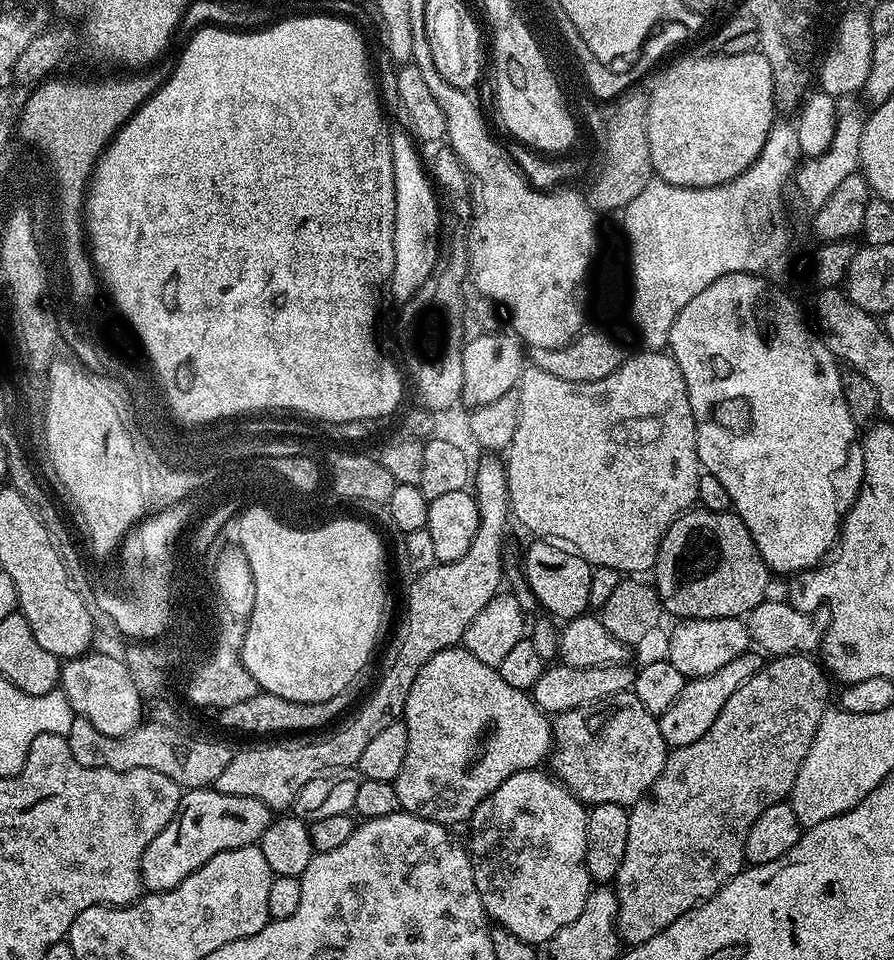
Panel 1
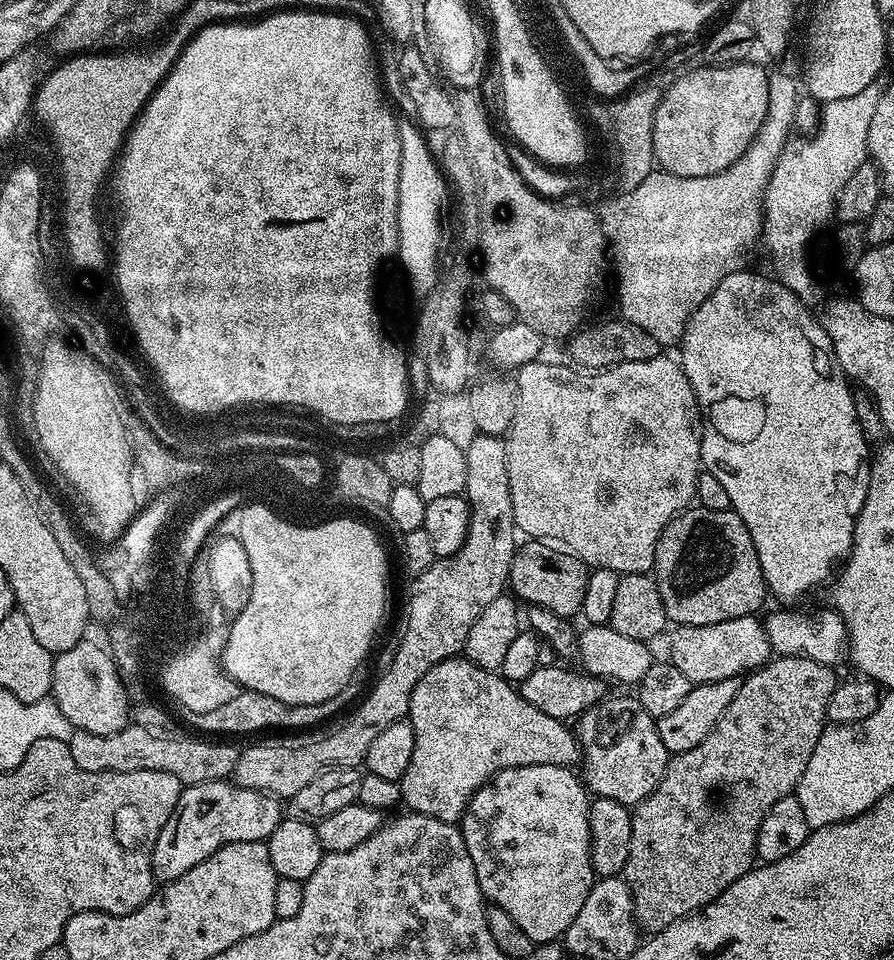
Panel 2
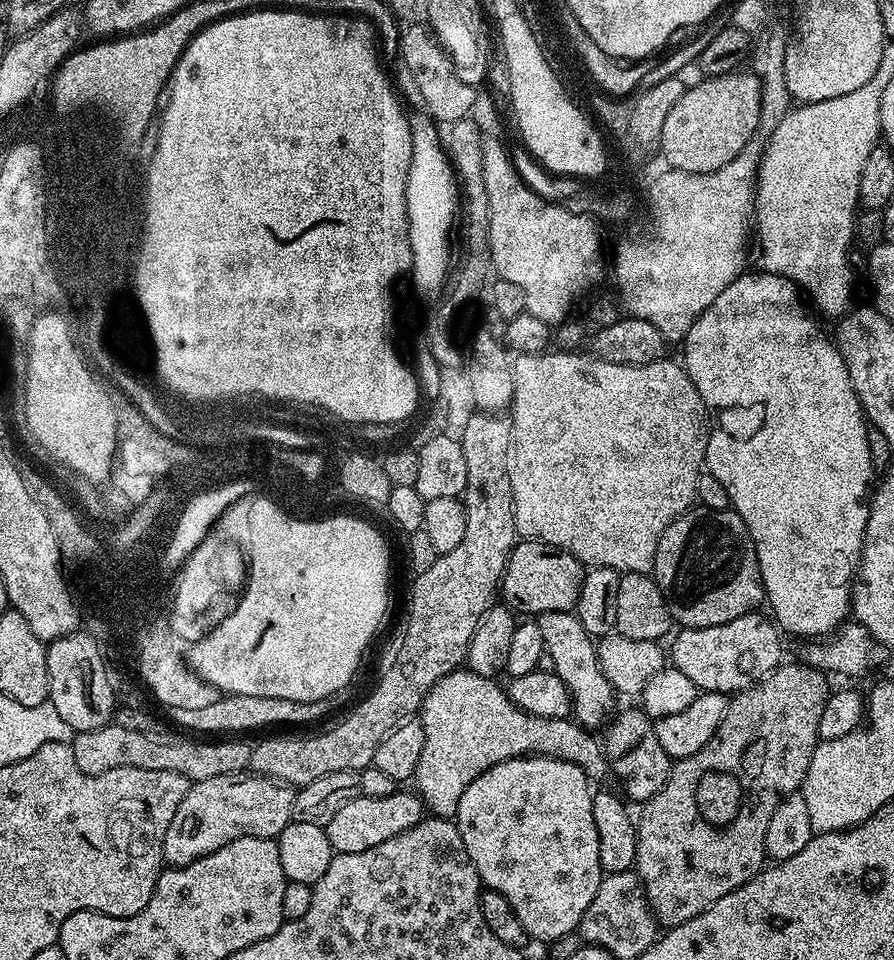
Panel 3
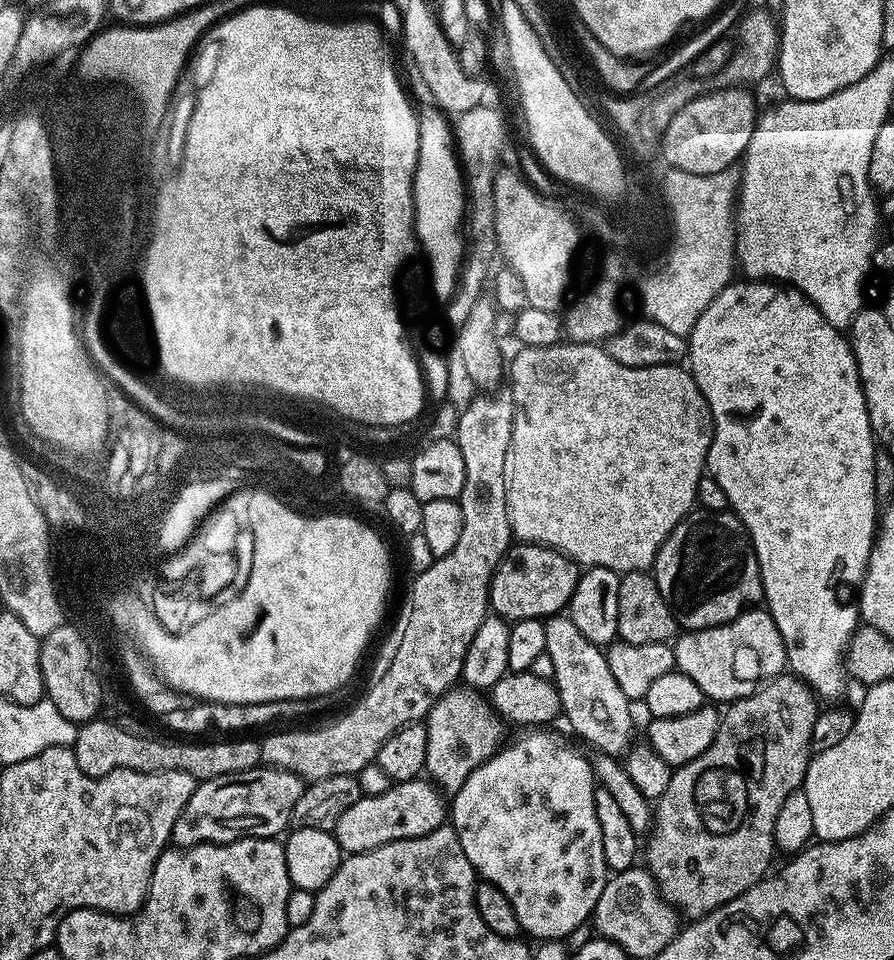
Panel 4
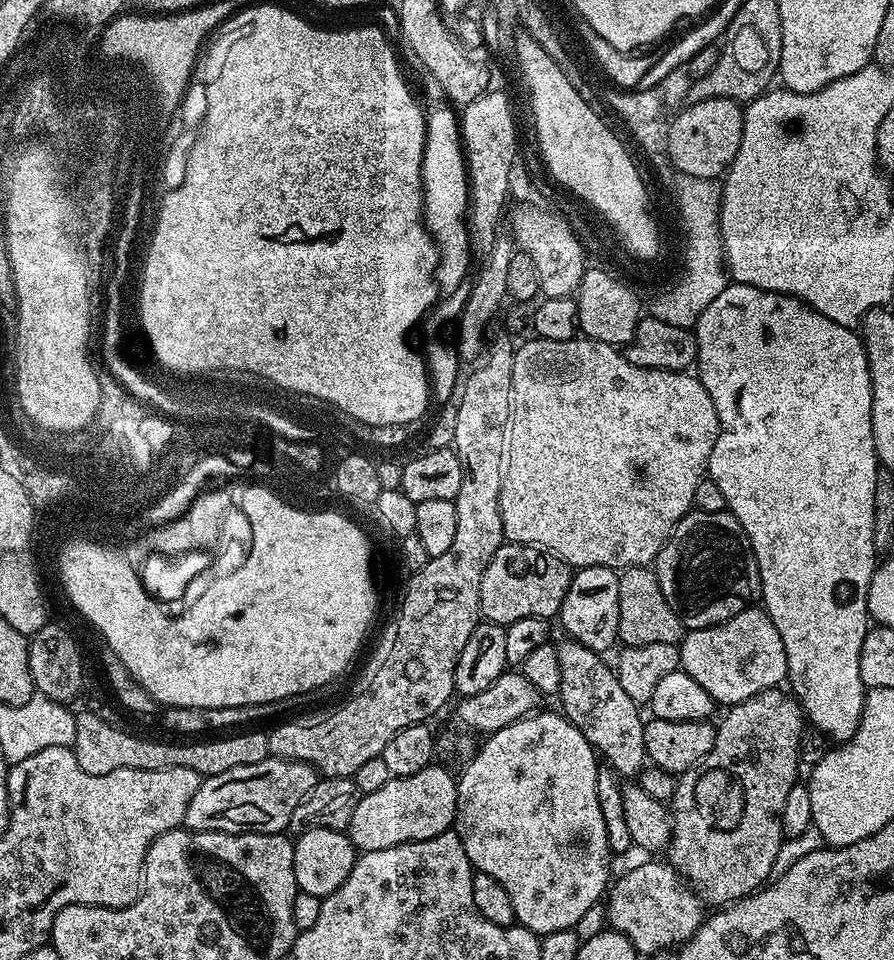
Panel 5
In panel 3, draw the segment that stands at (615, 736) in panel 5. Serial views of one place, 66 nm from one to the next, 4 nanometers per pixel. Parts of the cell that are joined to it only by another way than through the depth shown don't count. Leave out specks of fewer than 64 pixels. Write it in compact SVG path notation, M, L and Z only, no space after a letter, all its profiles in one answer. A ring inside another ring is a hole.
M544 612L541 616L535 617L535 622L542 634L544 652L550 654L554 662L556 676L562 678L562 682L572 694L572 710L576 723L589 730L597 730L596 728L600 727L603 729L613 715L612 707L615 706L616 700L618 701L618 696L606 674L602 674L594 637L588 633L586 626L582 626L575 614Z

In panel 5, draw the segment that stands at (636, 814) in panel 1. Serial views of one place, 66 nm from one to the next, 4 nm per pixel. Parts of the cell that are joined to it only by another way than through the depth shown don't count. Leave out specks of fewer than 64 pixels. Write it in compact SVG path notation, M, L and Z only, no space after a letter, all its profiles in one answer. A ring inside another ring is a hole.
M779 687L767 688L765 692L754 694L742 702L731 705L724 716L724 721L716 724L716 737L714 746L706 758L702 758L692 768L679 773L676 781L676 792L672 795L670 801L670 811L672 813L672 840L668 843L666 849L667 863L676 869L676 873L681 878L688 881L688 885L696 892L697 896L708 906L727 906L736 903L737 900L744 899L745 896L751 896L753 892L764 887L769 883L773 875L772 867L776 864L776 859L780 856L780 843L786 840L784 827L782 826L782 806L786 806L786 794L798 783L796 771L800 768L800 735L806 729L806 717L803 708L796 703L795 699L787 691Z

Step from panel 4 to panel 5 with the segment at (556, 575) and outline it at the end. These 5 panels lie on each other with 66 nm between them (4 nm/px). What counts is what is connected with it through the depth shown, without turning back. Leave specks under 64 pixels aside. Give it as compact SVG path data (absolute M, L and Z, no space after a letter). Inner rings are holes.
M505 542L490 558L486 570L480 579L480 615L487 623L507 626L518 622L518 618L542 618L551 621L559 617L562 598L570 590L573 569L565 560L558 559L554 553L545 552L542 548L531 548L529 544Z

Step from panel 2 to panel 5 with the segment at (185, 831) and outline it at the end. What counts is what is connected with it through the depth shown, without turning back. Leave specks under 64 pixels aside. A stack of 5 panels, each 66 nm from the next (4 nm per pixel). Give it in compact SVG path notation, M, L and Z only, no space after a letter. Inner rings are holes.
M269 758L254 766L234 766L226 774L205 776L186 806L183 827L192 832L275 832L287 829L294 810L314 790L318 773L301 760Z

